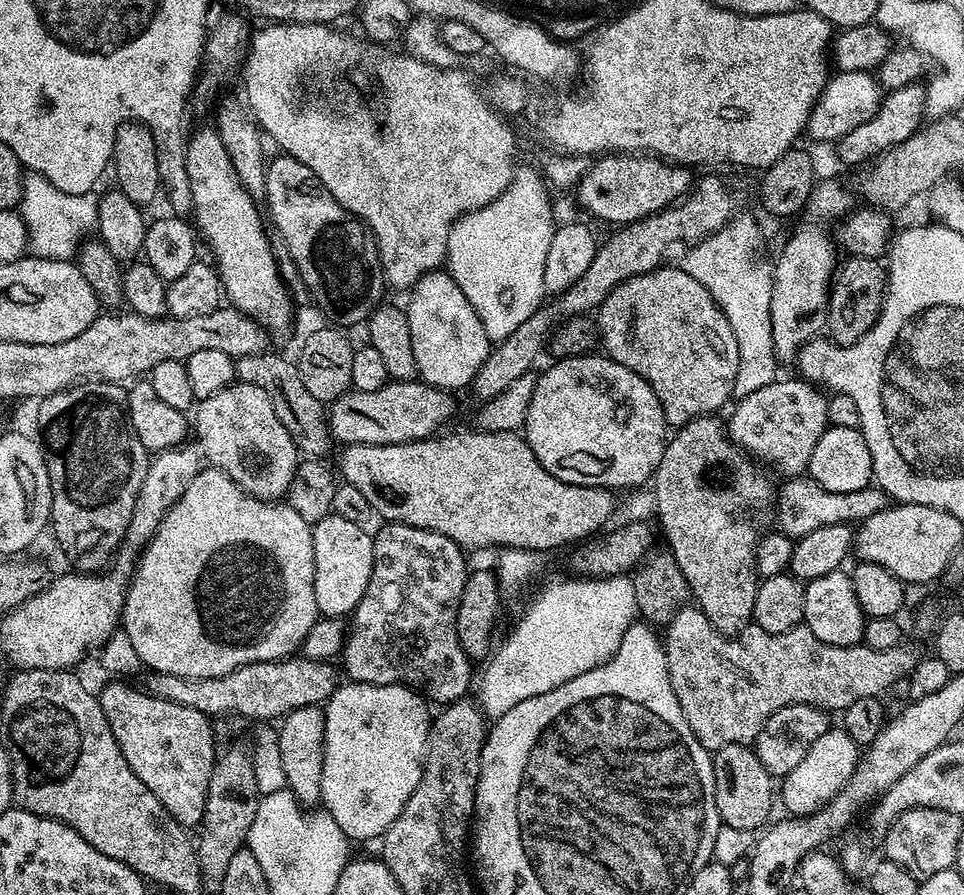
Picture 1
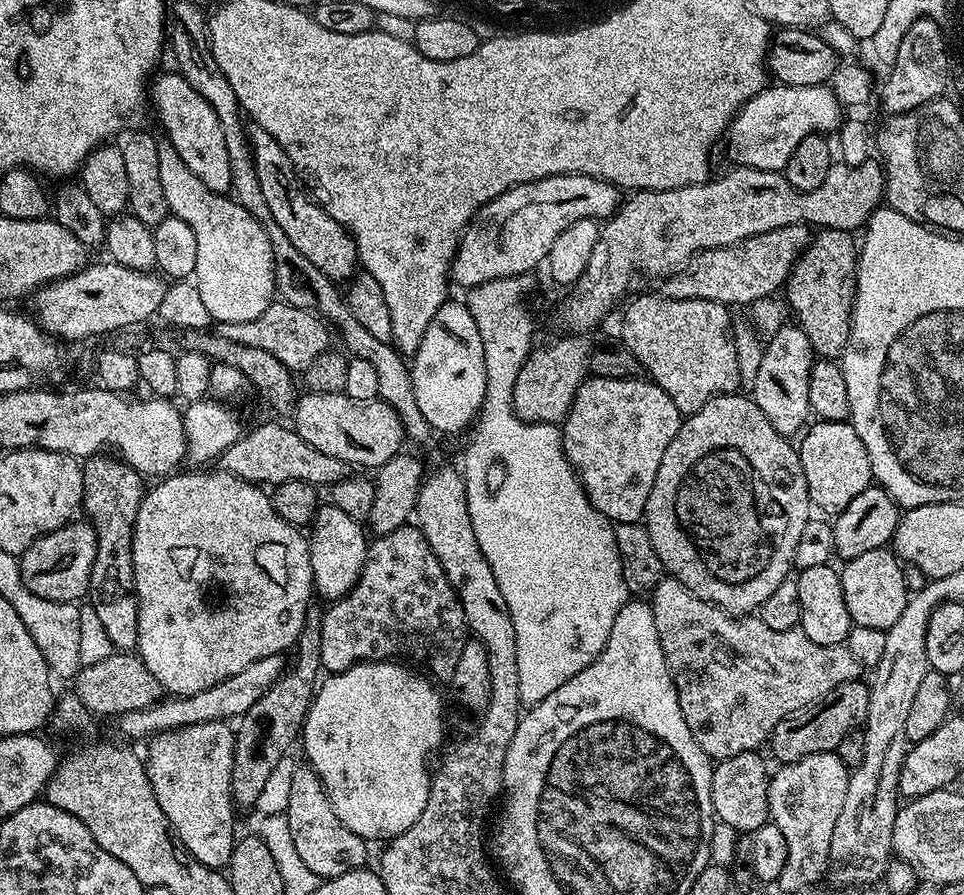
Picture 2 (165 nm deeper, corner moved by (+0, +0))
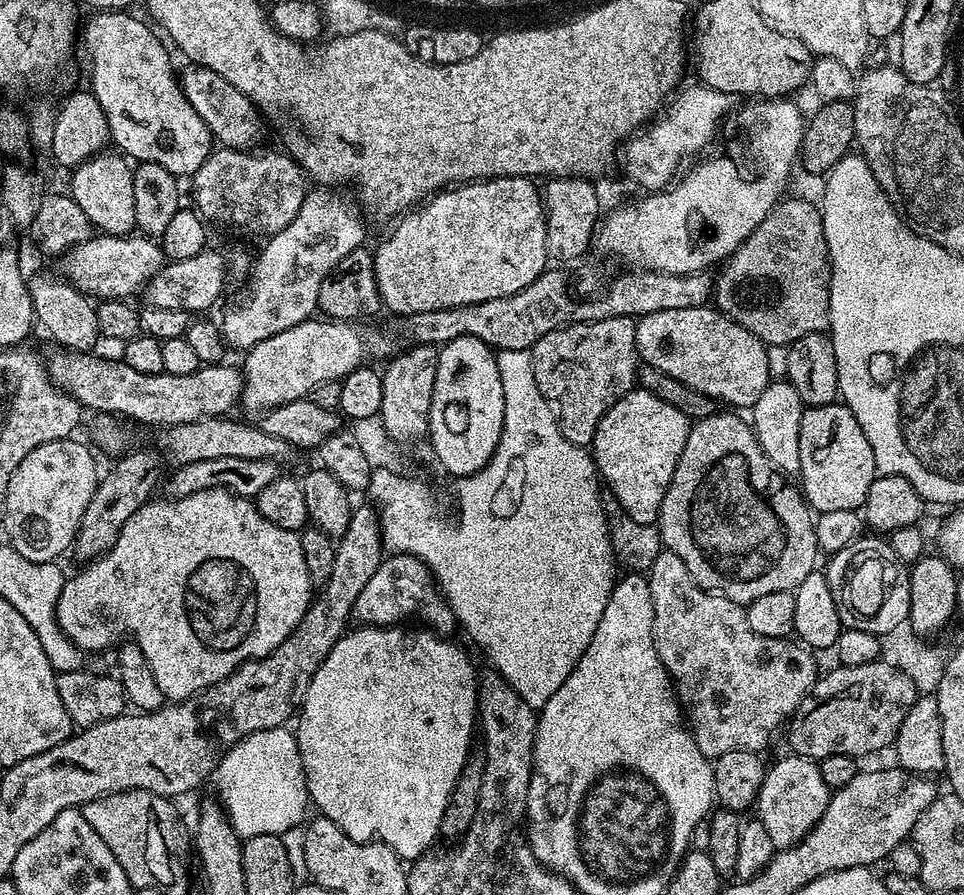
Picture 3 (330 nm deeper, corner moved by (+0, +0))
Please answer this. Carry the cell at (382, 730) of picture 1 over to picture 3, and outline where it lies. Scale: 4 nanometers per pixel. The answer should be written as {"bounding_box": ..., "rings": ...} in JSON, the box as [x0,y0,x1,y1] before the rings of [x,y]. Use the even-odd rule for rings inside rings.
{"bounding_box":[294,626,478,862],"rings":[[[356,626],[356,629],[354,628],[355,627],[345,631],[344,635],[340,637],[340,641],[333,646],[330,650],[330,654],[326,654],[326,658],[318,666],[318,670],[314,675],[312,675],[312,681],[304,695],[303,705],[298,712],[298,719],[295,721],[295,724],[297,724],[294,726],[294,733],[298,744],[298,750],[302,754],[302,762],[304,763],[304,773],[306,774],[306,782],[308,783],[308,799],[314,805],[314,808],[317,808],[317,810],[320,811],[317,813],[319,813],[323,819],[334,822],[350,838],[354,838],[363,844],[369,842],[382,843],[386,845],[387,848],[393,848],[401,860],[405,862],[415,862],[435,845],[432,844],[435,840],[438,840],[438,837],[440,836],[440,827],[444,821],[444,815],[448,809],[448,803],[452,797],[452,792],[455,790],[458,778],[466,766],[470,753],[473,751],[472,731],[474,731],[475,728],[477,731],[478,728],[478,668],[475,668],[475,666],[472,665],[471,658],[468,657],[454,641],[452,641],[452,638],[445,638],[443,635],[437,634],[424,626]]]}

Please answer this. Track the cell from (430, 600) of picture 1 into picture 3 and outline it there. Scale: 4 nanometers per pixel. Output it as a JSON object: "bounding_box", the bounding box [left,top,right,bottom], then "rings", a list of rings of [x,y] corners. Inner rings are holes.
{"bounding_box":[354,554,458,634],"rings":[[[392,554],[381,560],[370,582],[362,586],[362,594],[358,594],[354,616],[364,626],[400,626],[415,621],[412,619],[417,616],[421,625],[437,634],[452,634],[458,628],[456,615],[440,591],[434,573],[417,556]]]}

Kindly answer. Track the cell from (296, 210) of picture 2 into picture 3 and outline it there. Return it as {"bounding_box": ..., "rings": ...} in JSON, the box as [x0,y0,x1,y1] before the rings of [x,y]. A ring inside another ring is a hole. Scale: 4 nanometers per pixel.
{"bounding_box":[179,62,264,149],"rings":[[[192,62],[187,67],[185,72],[179,73],[180,85],[190,106],[194,106],[202,122],[206,122],[213,141],[219,142],[225,148],[259,149],[264,128],[260,125],[261,113],[252,103],[252,99],[242,94],[238,86],[230,86],[230,82],[222,78],[222,74],[214,74],[214,70],[206,66]]]}

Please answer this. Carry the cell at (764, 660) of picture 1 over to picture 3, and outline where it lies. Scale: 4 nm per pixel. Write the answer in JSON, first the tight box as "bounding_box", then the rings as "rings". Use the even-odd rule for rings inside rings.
{"bounding_box":[646,550,818,758],"rings":[[[667,550],[660,551],[658,558],[654,558],[654,566],[648,569],[646,575],[650,586],[650,598],[654,602],[654,646],[658,650],[658,658],[662,658],[664,668],[672,678],[681,709],[686,717],[686,723],[698,750],[702,750],[702,754],[709,758],[721,756],[730,750],[750,750],[763,753],[764,747],[771,742],[772,735],[779,730],[780,723],[782,723],[782,728],[785,721],[796,713],[796,708],[802,703],[805,696],[811,693],[812,686],[818,679],[816,660],[812,657],[815,655],[791,639],[762,638],[758,634],[754,634],[754,630],[750,630],[750,622],[746,622],[745,605],[736,604],[730,598],[718,596],[715,592],[707,592],[702,586],[698,586],[698,582],[694,582],[694,578],[690,574],[690,570],[686,570],[686,562],[682,562],[682,558],[678,558],[678,554]]]}

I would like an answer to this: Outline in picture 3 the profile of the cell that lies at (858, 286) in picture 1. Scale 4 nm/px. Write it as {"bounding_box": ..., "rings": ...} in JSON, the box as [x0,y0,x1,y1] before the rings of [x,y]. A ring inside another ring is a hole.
{"bounding_box":[714,199,832,346],"rings":[[[781,199],[772,207],[744,243],[723,261],[720,277],[717,275],[714,280],[715,307],[738,322],[738,326],[750,330],[765,346],[787,346],[798,338],[806,338],[806,334],[829,331],[832,263],[824,233],[824,214],[808,200],[788,199]]]}

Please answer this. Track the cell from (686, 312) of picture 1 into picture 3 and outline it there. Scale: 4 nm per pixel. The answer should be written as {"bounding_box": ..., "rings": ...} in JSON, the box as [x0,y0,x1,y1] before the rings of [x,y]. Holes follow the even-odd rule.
{"bounding_box":[636,306,770,410],"rings":[[[712,306],[702,308],[679,308],[678,310],[658,310],[636,320],[636,350],[644,364],[654,366],[678,382],[686,382],[694,390],[711,396],[736,410],[748,410],[762,398],[762,392],[770,382],[768,376],[769,349],[750,330],[738,326],[729,316]]]}

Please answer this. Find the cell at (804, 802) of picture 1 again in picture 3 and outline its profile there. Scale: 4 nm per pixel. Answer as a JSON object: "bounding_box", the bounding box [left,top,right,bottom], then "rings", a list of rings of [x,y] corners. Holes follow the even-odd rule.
{"bounding_box":[754,754,830,849],"rings":[[[787,754],[764,773],[764,781],[754,805],[758,819],[770,833],[770,842],[776,849],[792,848],[803,840],[804,835],[826,814],[830,789],[822,778],[819,763],[806,756]]]}

